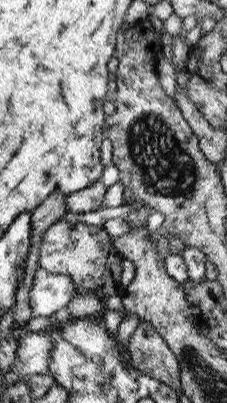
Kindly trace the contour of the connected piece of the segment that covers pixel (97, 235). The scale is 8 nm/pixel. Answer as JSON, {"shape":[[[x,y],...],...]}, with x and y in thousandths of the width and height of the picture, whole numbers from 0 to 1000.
{"shape":[[[260,546],[203,568],[176,598],[167,658],[198,672],[313,690],[339,734],[410,727],[454,754],[489,732],[537,732],[542,715],[524,705],[537,645],[454,563],[366,551]]]}

